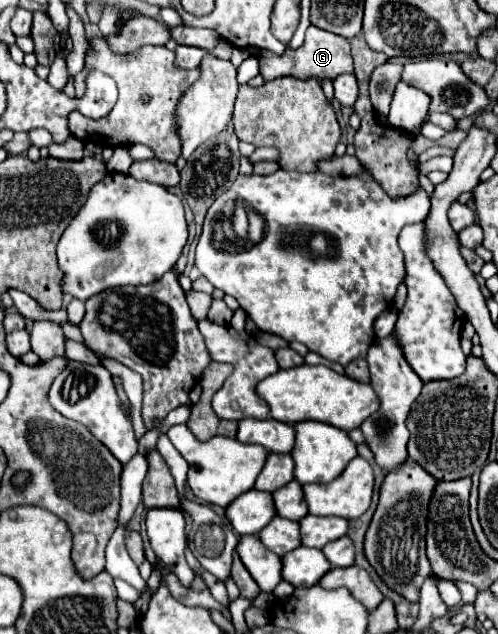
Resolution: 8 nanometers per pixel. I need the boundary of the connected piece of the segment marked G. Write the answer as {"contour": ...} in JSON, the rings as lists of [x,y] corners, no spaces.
{"contour":[[[309,26],[301,48],[285,52],[283,56],[275,56],[273,52],[263,52],[259,62],[261,62],[261,74],[265,80],[273,80],[279,76],[293,76],[299,80],[317,78],[319,84],[323,84],[325,80],[333,80],[339,74],[353,72],[353,58],[349,52],[349,40],[343,36],[337,36],[333,32],[327,32],[327,30],[319,30],[315,26]]]}

